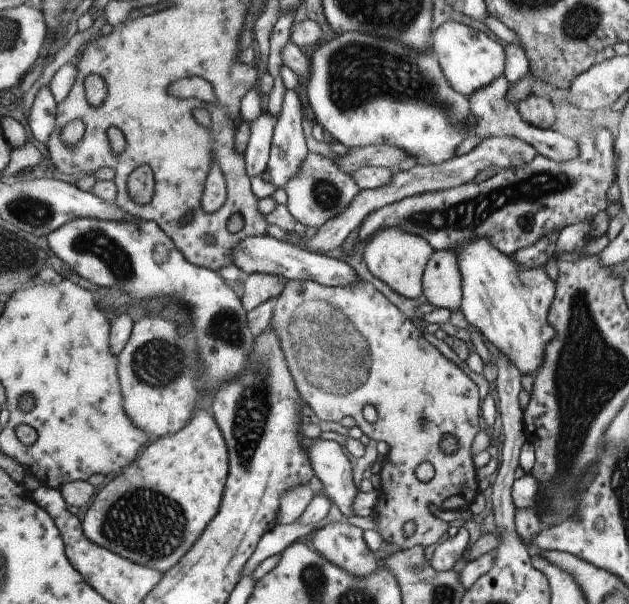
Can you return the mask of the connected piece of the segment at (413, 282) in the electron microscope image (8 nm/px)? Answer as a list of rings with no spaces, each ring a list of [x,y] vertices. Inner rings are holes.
[[[386,227],[366,239],[359,250],[372,276],[403,297],[413,299],[422,296],[421,274],[434,251],[423,238],[404,232],[398,227]]]

